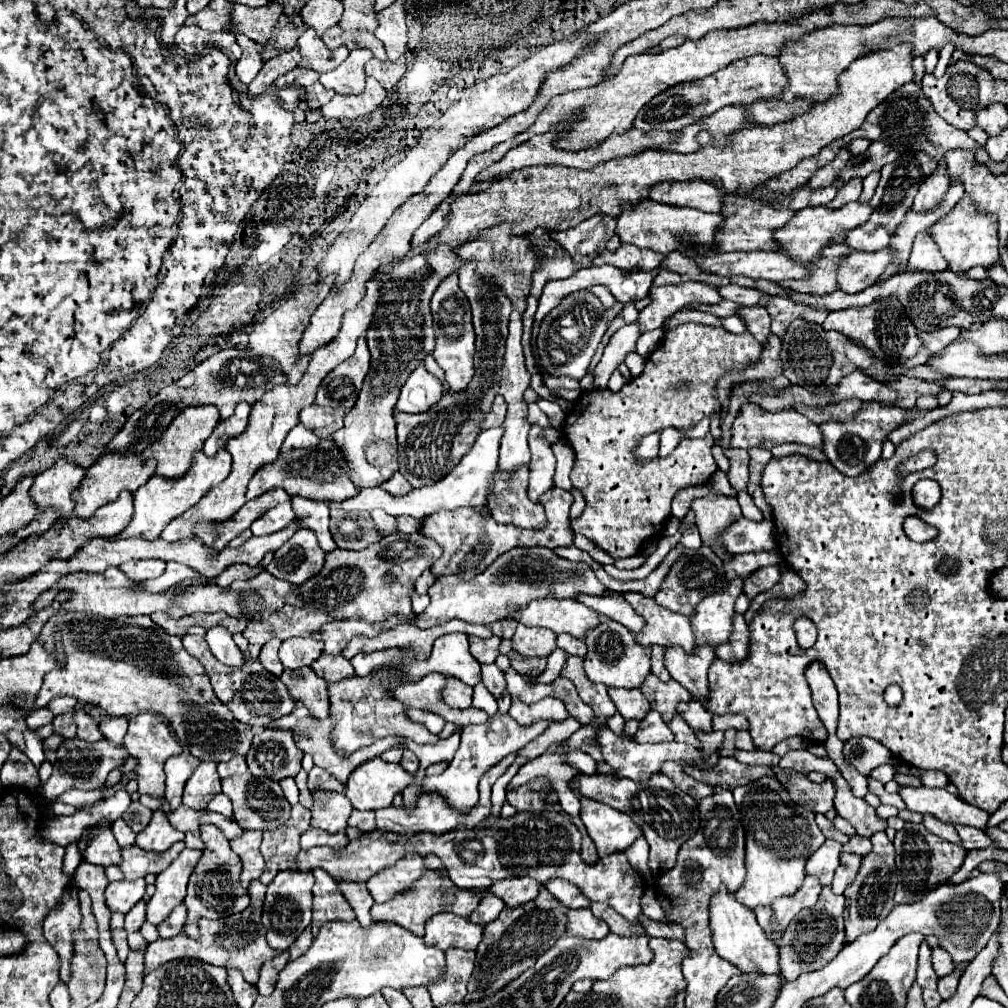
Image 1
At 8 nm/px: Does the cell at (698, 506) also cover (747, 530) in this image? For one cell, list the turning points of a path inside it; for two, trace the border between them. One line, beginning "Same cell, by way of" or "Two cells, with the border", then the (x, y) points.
Two cells, with the border (734, 556), (727, 553), (726, 548), (718, 542), (718, 536), (728, 526), (731, 526), (731, 523), (737, 522), (737, 519), (742, 516)

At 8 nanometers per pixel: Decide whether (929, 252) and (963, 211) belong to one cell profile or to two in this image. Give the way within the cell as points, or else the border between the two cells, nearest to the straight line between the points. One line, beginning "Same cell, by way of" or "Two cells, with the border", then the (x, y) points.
Two cells, with the border (926, 231), (939, 246), (945, 261), (948, 263), (948, 268)

